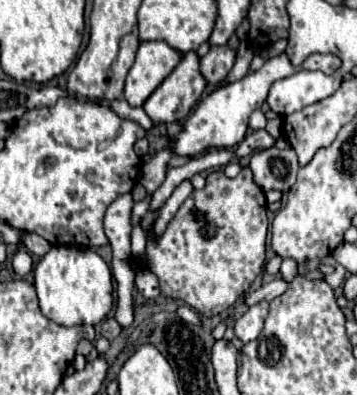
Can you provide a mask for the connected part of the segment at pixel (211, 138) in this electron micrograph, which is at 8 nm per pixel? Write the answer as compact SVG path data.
M285 53L281 55L275 55L271 59L267 59L263 63L261 69L253 71L253 73L247 73L247 77L235 81L235 83L229 83L229 85L221 85L219 89L215 89L211 95L207 95L195 109L195 113L185 121L185 127L183 131L173 137L173 143L175 143L175 153L177 155L187 155L187 157L193 157L201 151L205 151L207 147L235 147L237 143L243 141L245 133L247 133L247 123L249 123L249 115L259 109L265 99L267 99L267 93L269 93L269 87L277 81L277 79L283 79L283 77L289 77L301 69L319 69L319 71L325 71L325 73L331 73L335 71L337 67L341 65L341 61L335 57L335 55L309 55L301 67L295 67L289 57Z

